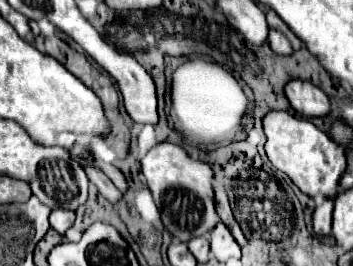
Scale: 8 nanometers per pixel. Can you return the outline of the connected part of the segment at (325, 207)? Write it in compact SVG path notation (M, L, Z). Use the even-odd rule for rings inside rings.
M324 199L324 201L314 209L314 215L312 215L314 233L324 235L324 237L328 237L328 235L332 233L332 207L334 207L334 201L332 201L332 199Z

